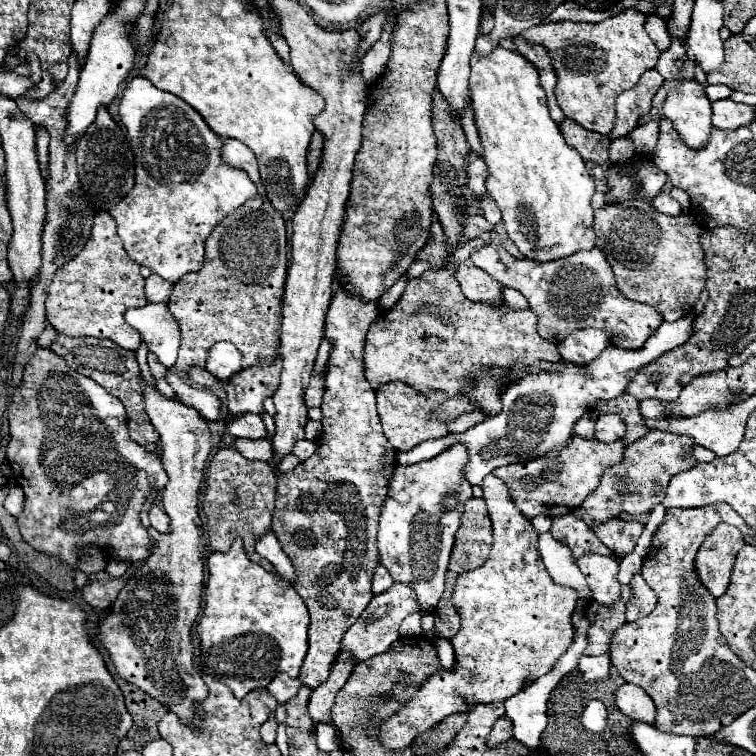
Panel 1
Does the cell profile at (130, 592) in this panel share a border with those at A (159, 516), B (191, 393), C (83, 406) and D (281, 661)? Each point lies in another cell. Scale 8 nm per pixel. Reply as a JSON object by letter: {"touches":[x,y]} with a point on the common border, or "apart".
{"A":{"touches":[168,519]},"B":{"touches":[192,407]},"C":{"touches":[164,469]},"D":{"touches":[202,596]}}

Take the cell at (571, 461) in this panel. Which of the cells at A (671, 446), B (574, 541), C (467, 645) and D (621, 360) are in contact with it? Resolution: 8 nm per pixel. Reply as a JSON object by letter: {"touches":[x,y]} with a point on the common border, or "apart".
{"A":{"touches":[600,478]},"B":{"touches":[562,512]},"C":{"touches":[510,496]},"D":{"touches":[535,457]}}

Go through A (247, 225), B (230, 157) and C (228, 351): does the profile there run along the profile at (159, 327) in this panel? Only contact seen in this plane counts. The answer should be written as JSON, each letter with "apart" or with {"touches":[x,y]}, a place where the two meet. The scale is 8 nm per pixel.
{"A":{"touches":[179,333]},"B":"apart","C":"apart"}

